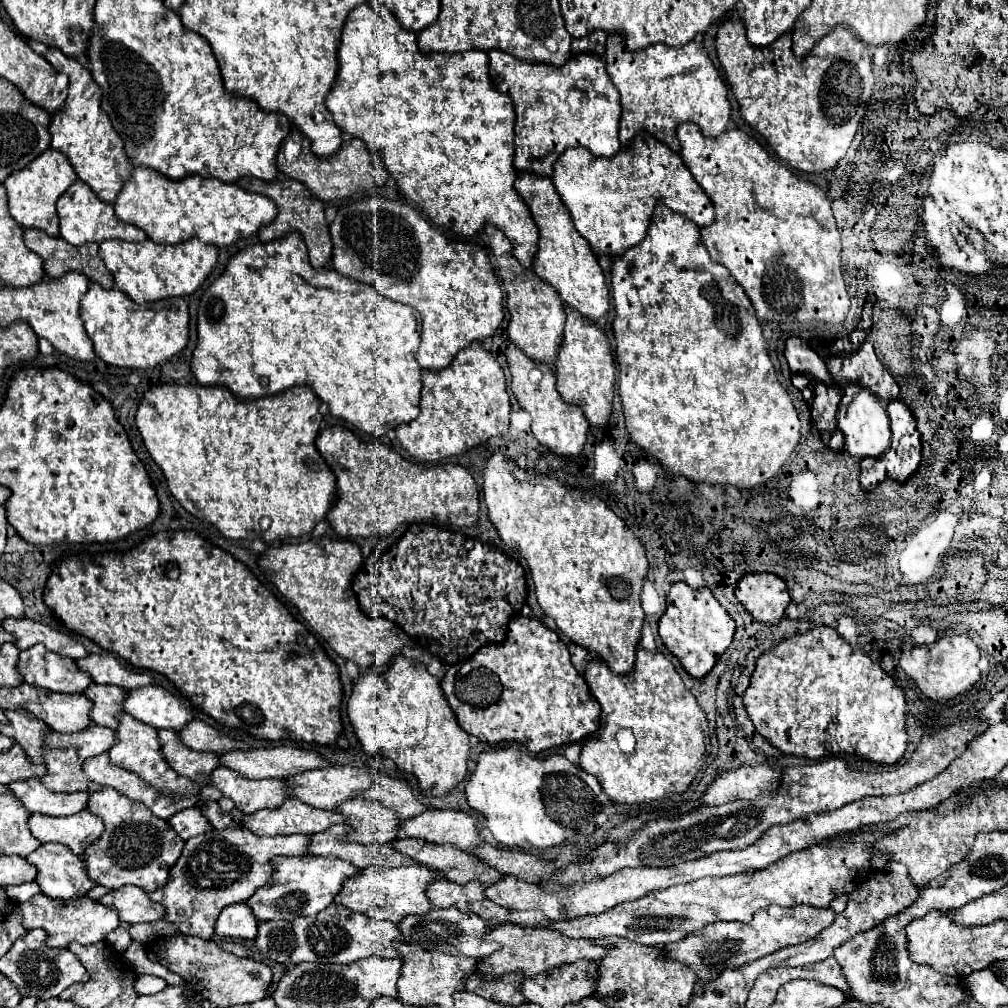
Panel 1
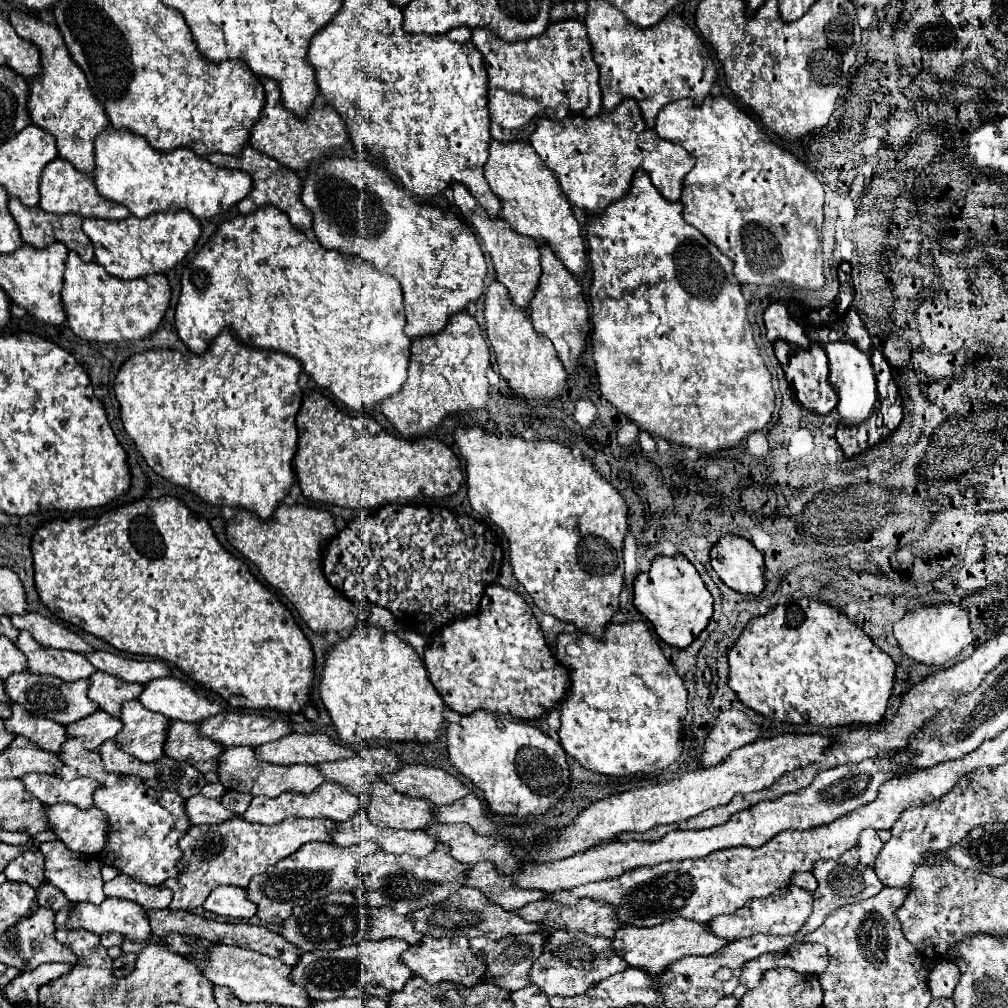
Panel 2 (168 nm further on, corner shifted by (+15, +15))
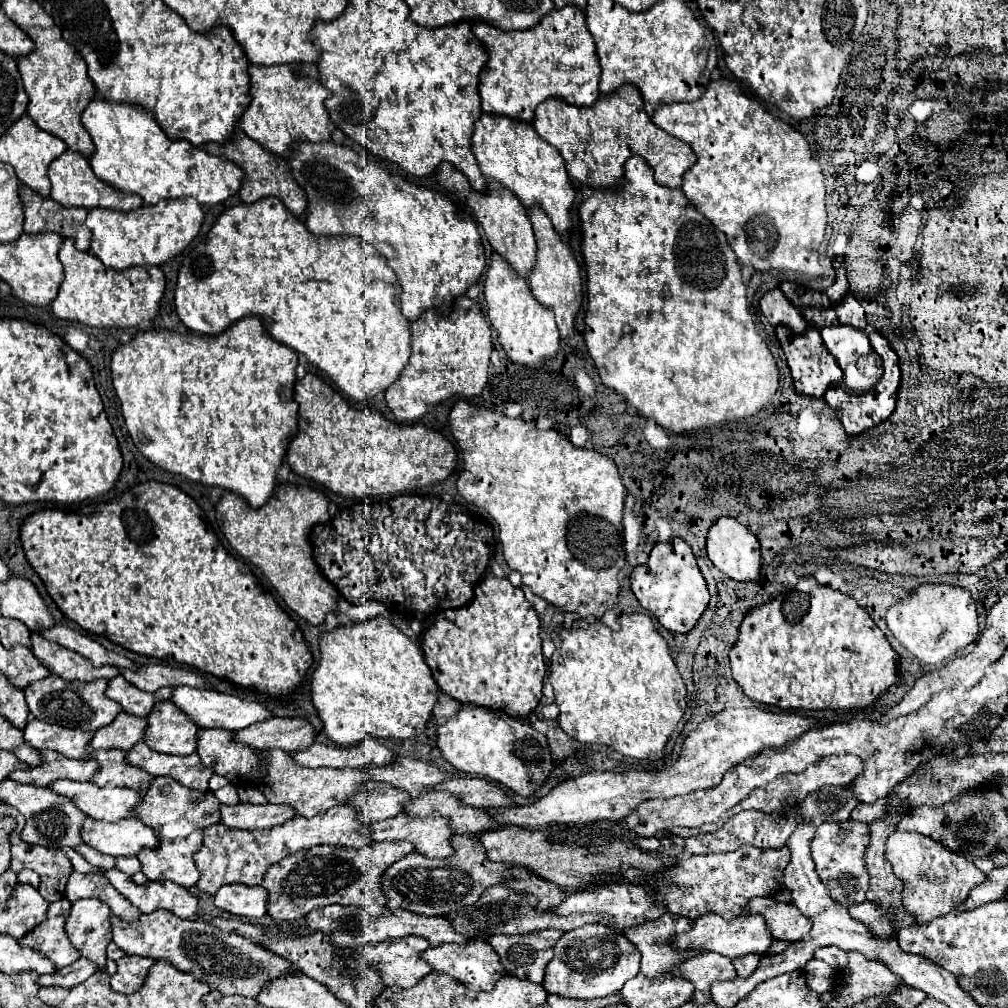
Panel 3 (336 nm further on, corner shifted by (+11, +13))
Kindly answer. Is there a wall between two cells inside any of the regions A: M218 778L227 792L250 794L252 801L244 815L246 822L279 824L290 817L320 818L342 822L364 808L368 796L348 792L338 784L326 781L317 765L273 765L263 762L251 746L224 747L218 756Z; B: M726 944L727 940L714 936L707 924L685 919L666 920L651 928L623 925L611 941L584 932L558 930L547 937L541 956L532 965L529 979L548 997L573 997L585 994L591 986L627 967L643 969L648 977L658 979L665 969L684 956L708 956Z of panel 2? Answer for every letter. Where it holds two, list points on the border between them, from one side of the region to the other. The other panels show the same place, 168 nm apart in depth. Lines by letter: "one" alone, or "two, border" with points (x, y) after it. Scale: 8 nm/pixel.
A: two, border (325, 781), (308, 794), (286, 790), (275, 797), (252, 797)
B: two, border (611, 941), (611, 949), (627, 966)

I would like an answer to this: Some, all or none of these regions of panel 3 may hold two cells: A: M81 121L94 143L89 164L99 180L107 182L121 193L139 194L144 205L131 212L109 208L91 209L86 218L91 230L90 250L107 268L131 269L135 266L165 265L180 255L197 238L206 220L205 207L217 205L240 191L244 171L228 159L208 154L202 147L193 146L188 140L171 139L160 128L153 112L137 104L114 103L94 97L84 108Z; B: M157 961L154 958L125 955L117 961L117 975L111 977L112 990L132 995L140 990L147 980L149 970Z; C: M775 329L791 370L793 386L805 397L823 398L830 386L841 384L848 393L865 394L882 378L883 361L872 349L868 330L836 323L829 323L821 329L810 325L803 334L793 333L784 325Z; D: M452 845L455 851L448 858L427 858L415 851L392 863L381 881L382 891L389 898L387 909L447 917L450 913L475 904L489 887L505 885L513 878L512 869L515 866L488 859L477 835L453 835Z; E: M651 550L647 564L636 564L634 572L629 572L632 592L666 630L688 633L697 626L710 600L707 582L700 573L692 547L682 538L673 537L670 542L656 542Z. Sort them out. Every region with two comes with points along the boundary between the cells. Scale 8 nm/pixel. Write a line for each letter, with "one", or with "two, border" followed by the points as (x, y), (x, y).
A: two, border (144, 205), (155, 204), (161, 198), (190, 196), (205, 206)
B: one
C: two, border (820, 329), (819, 334), (824, 347), (840, 368), (842, 383)
D: one
E: one

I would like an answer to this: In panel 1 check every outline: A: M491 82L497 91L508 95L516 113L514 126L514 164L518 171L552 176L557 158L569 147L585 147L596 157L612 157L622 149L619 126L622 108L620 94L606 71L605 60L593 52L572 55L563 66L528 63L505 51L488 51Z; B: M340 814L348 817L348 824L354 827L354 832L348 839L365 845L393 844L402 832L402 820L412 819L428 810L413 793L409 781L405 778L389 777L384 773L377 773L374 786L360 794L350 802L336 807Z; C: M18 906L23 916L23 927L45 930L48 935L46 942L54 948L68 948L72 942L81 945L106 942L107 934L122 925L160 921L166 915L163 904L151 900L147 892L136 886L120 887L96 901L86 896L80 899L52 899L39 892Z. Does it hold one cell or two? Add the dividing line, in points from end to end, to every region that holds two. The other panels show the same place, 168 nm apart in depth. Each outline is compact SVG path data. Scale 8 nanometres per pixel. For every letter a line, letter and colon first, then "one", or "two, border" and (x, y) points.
A: one
B: two, border (359, 796), (380, 800), (386, 806), (392, 808), (402, 819)
C: two, border (98, 899), (103, 904), (112, 906), (118, 912), (123, 924)

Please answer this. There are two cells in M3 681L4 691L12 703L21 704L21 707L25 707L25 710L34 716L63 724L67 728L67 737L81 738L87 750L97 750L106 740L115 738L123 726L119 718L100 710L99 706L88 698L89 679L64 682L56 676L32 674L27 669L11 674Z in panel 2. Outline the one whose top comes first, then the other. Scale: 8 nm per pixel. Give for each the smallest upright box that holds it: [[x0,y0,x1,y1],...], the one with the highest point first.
[[3,669,99,727],[67,710,123,750]]

